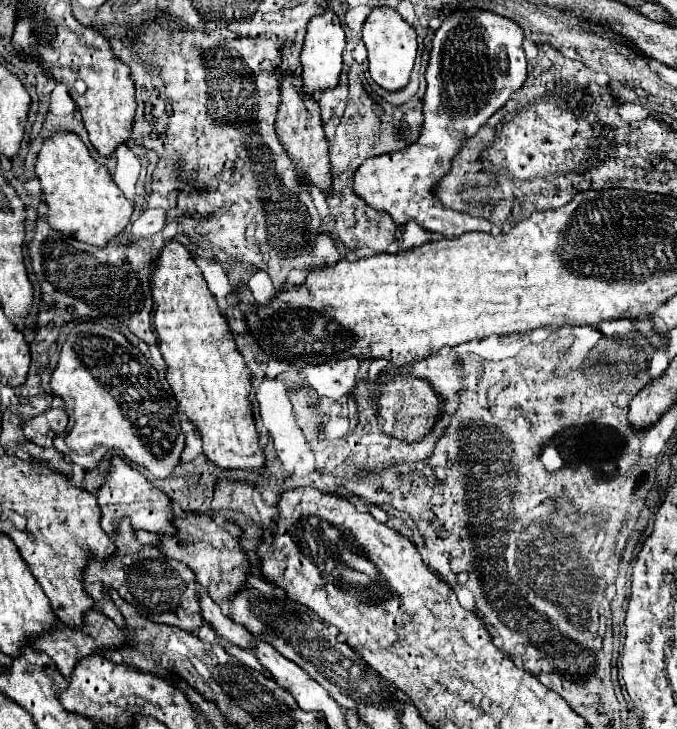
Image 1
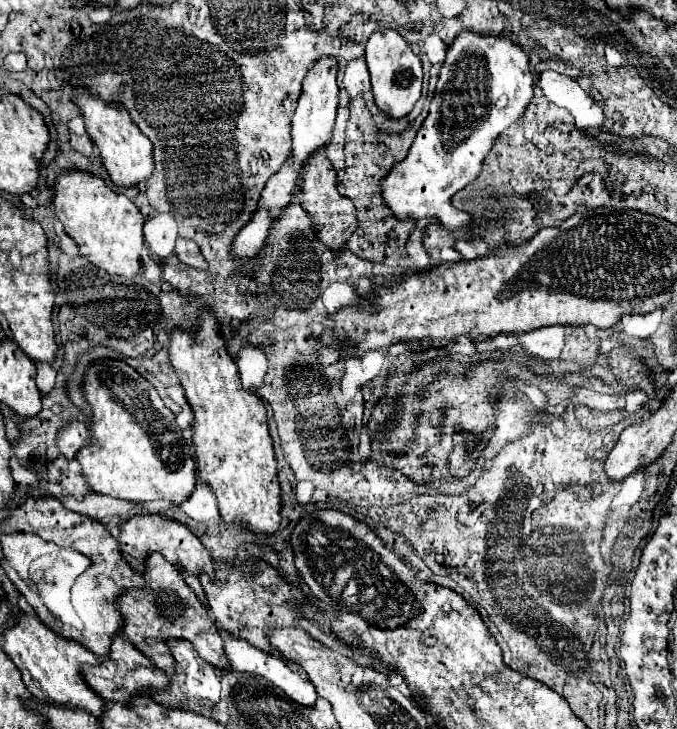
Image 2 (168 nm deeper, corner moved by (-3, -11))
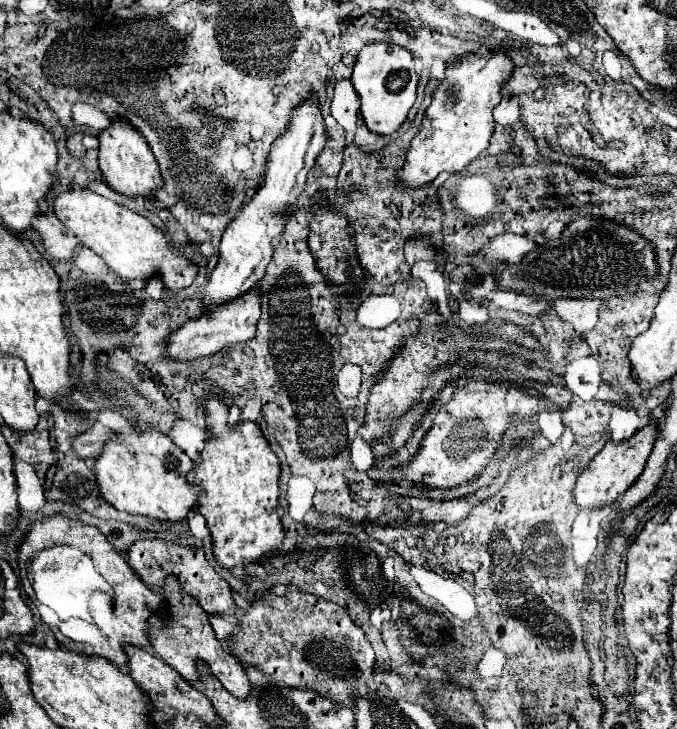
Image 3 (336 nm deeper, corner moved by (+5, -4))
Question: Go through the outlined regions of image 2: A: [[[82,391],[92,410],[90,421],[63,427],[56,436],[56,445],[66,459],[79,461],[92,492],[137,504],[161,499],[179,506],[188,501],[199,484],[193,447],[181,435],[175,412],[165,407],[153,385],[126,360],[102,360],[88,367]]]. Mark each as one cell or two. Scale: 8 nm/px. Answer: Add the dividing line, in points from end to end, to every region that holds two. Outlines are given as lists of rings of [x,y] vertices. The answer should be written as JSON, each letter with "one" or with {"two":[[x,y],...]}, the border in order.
{"A":{"two":[[89,423],[87,425],[93,439],[76,455],[76,458]]}}

